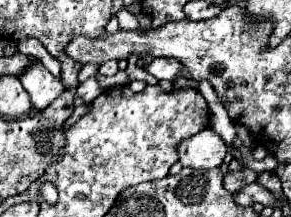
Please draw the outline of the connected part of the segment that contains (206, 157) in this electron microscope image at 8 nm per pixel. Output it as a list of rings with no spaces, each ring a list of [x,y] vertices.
[[[211,127],[199,131],[179,145],[179,163],[183,167],[213,169],[223,163],[225,155],[227,145]]]

